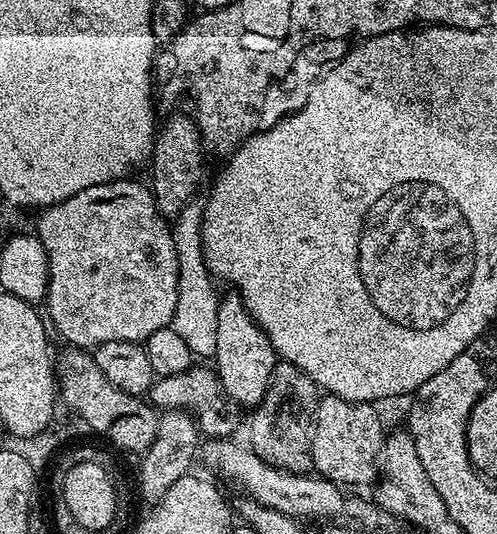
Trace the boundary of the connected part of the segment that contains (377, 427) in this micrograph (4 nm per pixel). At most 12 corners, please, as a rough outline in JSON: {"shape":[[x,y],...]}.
{"shape":[[317,403],[312,467],[349,486],[377,479],[375,403]]}

